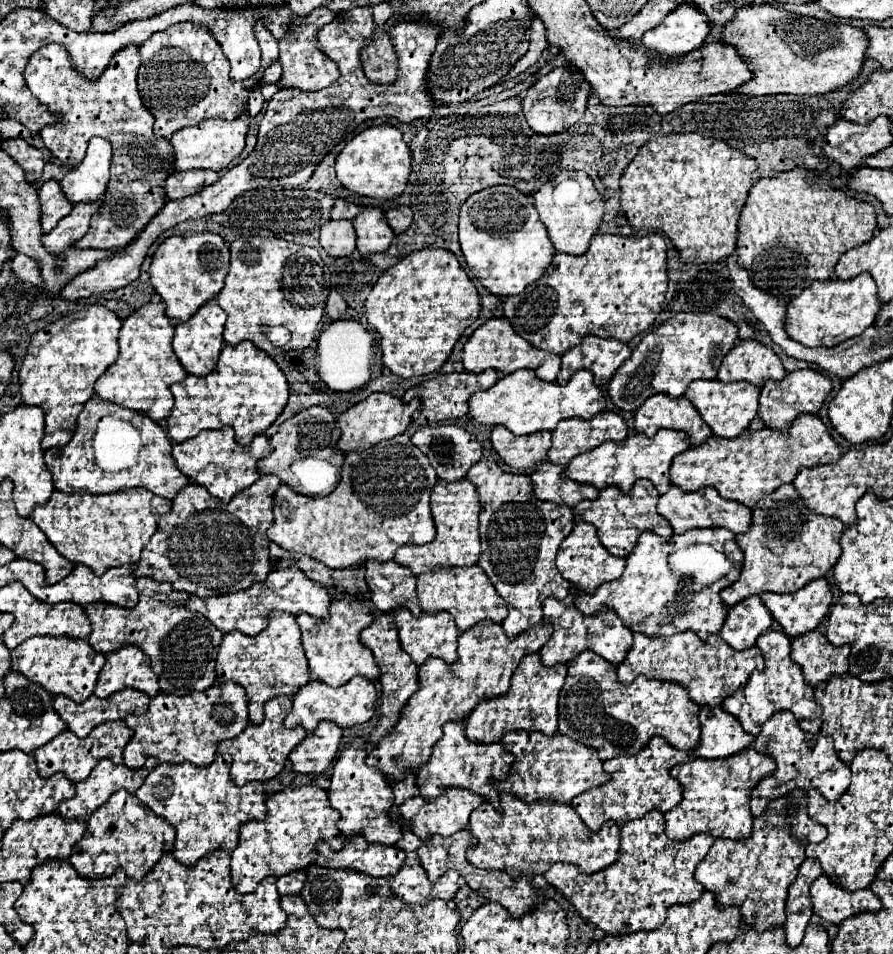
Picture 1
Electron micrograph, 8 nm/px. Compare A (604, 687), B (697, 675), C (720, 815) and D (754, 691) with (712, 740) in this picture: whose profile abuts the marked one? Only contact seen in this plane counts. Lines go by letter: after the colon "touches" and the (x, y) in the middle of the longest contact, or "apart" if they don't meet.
A: touches (699, 729)
B: touches (711, 705)
C: touches (720, 758)
D: touches (737, 720)

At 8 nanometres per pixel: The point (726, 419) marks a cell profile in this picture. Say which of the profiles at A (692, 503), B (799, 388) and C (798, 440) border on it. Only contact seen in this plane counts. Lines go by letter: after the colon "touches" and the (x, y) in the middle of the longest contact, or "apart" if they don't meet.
A: apart
B: touches (758, 401)
C: touches (732, 437)

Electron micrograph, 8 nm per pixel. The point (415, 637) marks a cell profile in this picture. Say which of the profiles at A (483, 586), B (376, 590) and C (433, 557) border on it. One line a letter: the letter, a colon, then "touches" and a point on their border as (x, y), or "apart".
A: touches (447, 613)
B: touches (409, 611)
C: apart

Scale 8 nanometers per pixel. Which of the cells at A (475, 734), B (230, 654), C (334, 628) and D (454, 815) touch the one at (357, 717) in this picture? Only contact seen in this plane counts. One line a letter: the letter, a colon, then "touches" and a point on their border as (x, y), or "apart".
A: apart
B: touches (301, 688)
C: touches (345, 682)
D: apart

